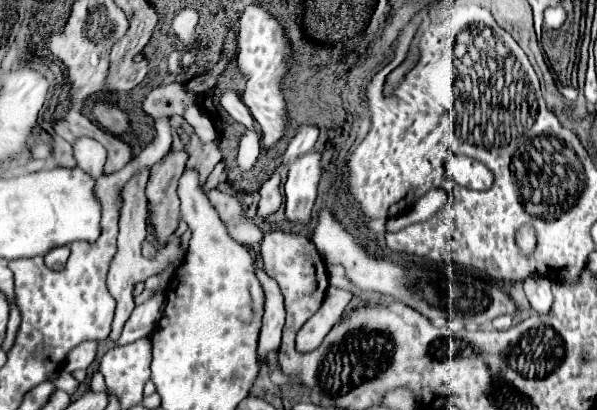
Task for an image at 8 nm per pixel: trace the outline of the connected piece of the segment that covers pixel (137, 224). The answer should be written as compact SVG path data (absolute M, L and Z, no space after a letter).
M140 172L138 176L134 176L134 178L124 186L124 192L122 192L124 206L122 206L122 212L120 212L118 252L114 254L114 258L112 258L112 262L110 262L110 272L108 272L108 290L110 290L110 294L116 298L116 312L114 312L112 332L110 332L110 336L108 336L112 342L116 342L116 340L120 338L122 326L126 324L130 312L134 310L134 300L132 300L134 284L144 282L146 278L156 276L156 274L160 274L160 272L172 268L172 266L178 266L178 264L184 260L184 254L182 254L182 248L180 248L180 238L172 238L170 243L167 244L167 248L159 252L159 256L156 260L146 260L146 258L140 254L140 246L142 246L147 235L145 220L148 205L145 194L146 182L148 182L148 172Z

